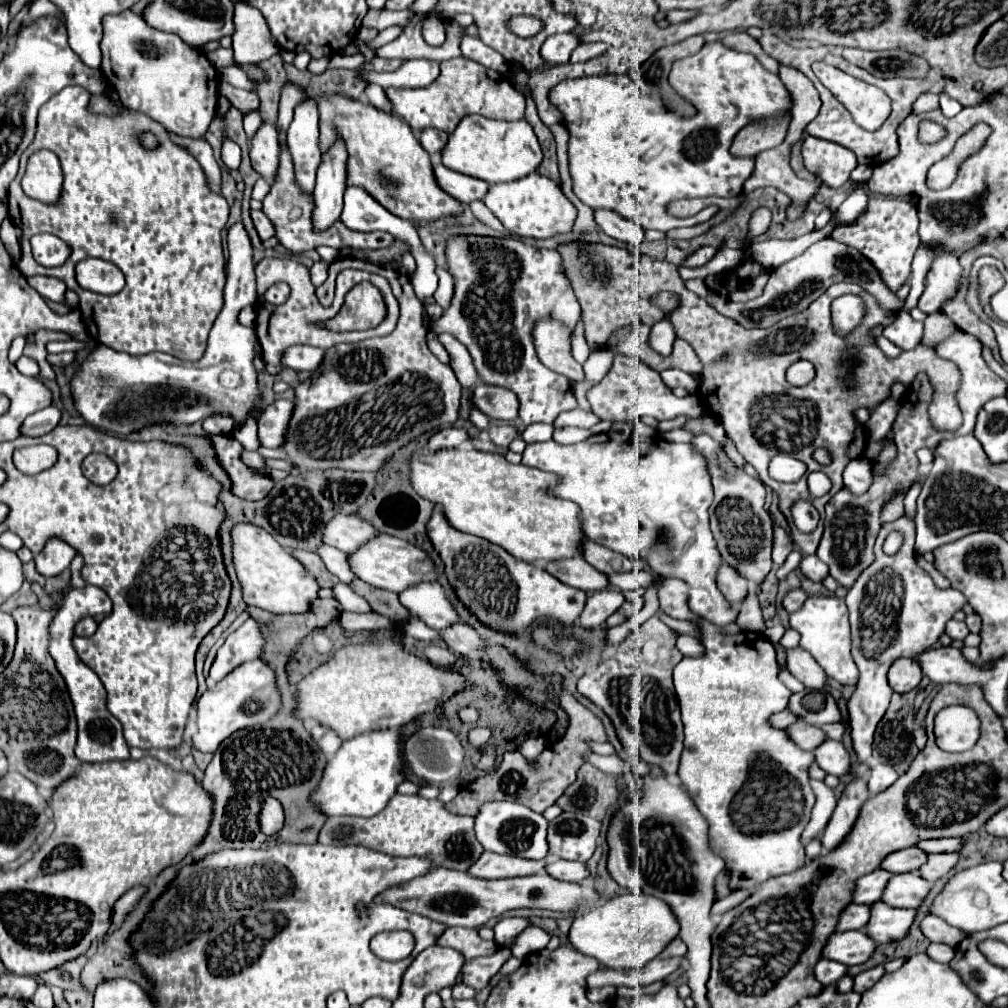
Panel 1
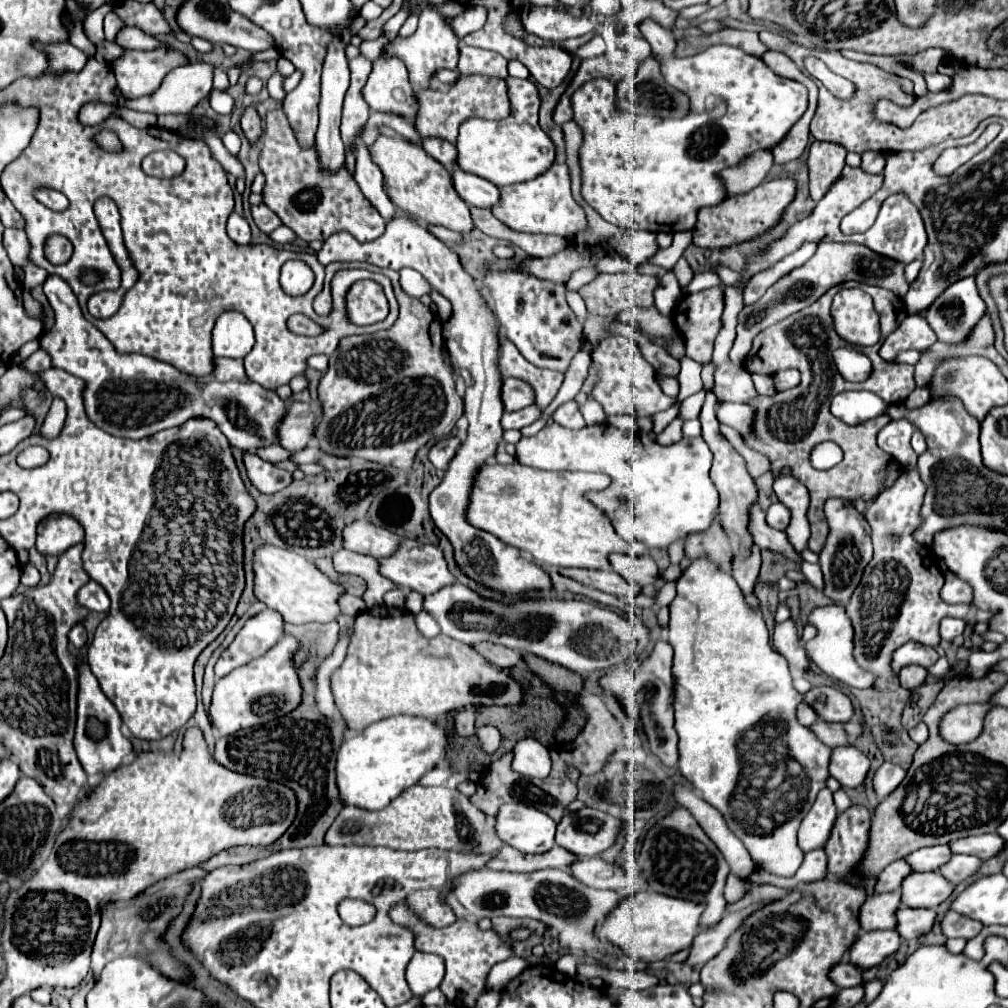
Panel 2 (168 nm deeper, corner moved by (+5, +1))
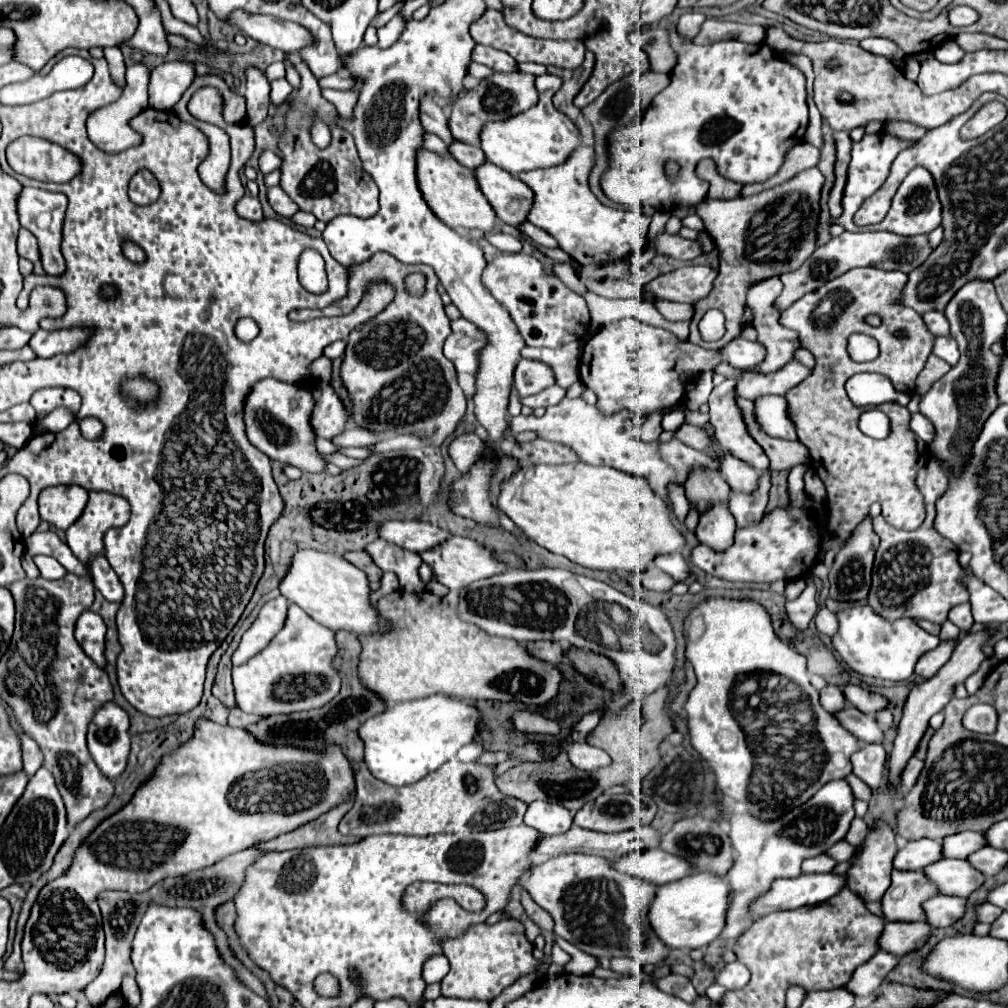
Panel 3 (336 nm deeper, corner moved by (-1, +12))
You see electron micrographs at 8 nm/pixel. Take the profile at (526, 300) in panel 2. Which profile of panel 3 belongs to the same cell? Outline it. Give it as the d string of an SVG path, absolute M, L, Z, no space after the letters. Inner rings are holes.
M523 252L501 254L493 262L489 262L483 270L481 282L511 314L511 320L517 324L527 346L559 348L579 338L577 326L589 324L589 310L585 300L571 288L567 288L557 276L547 274L537 258Z

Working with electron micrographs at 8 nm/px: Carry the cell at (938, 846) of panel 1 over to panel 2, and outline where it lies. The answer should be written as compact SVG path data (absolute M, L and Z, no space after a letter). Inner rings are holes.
M989 833L989 835L955 839L953 843L947 843L947 845L951 847L953 853L969 853L969 855L977 855L979 859L989 859L1003 849L1003 843L1005 841L997 833Z

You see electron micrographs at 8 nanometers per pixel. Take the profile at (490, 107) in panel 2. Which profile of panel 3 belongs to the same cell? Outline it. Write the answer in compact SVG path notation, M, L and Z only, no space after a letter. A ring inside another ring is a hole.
M519 70L511 74L493 74L491 78L483 80L475 90L469 90L465 98L453 104L453 114L449 118L449 128L455 140L463 140L465 144L479 144L481 128L487 122L507 120L515 114L521 114L539 102L539 94L535 88L535 76L523 74Z

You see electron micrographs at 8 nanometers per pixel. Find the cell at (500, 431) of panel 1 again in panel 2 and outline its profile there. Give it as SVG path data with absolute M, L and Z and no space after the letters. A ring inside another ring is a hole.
M529 405L525 409L519 409L519 411L513 411L513 413L505 413L503 419L501 419L501 427L503 427L503 431L521 429L521 427L533 423L539 415L541 415L541 409L537 405Z

